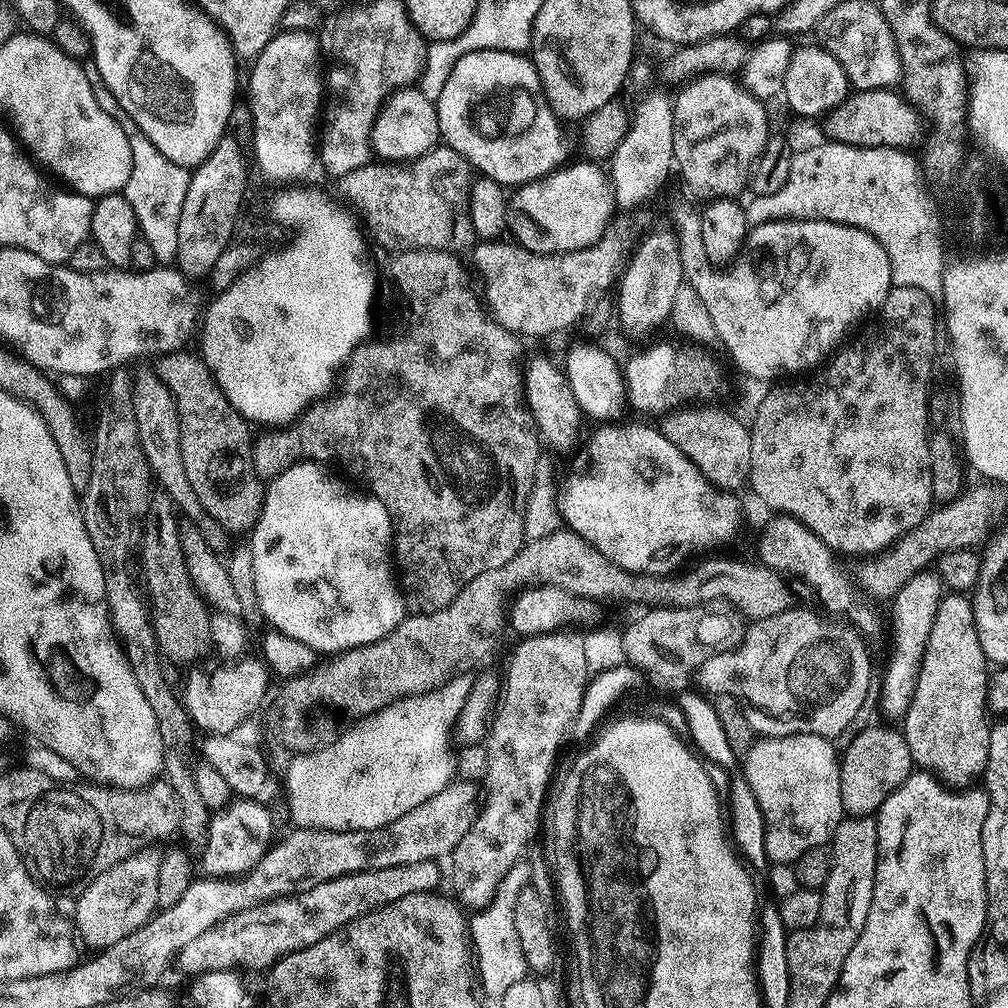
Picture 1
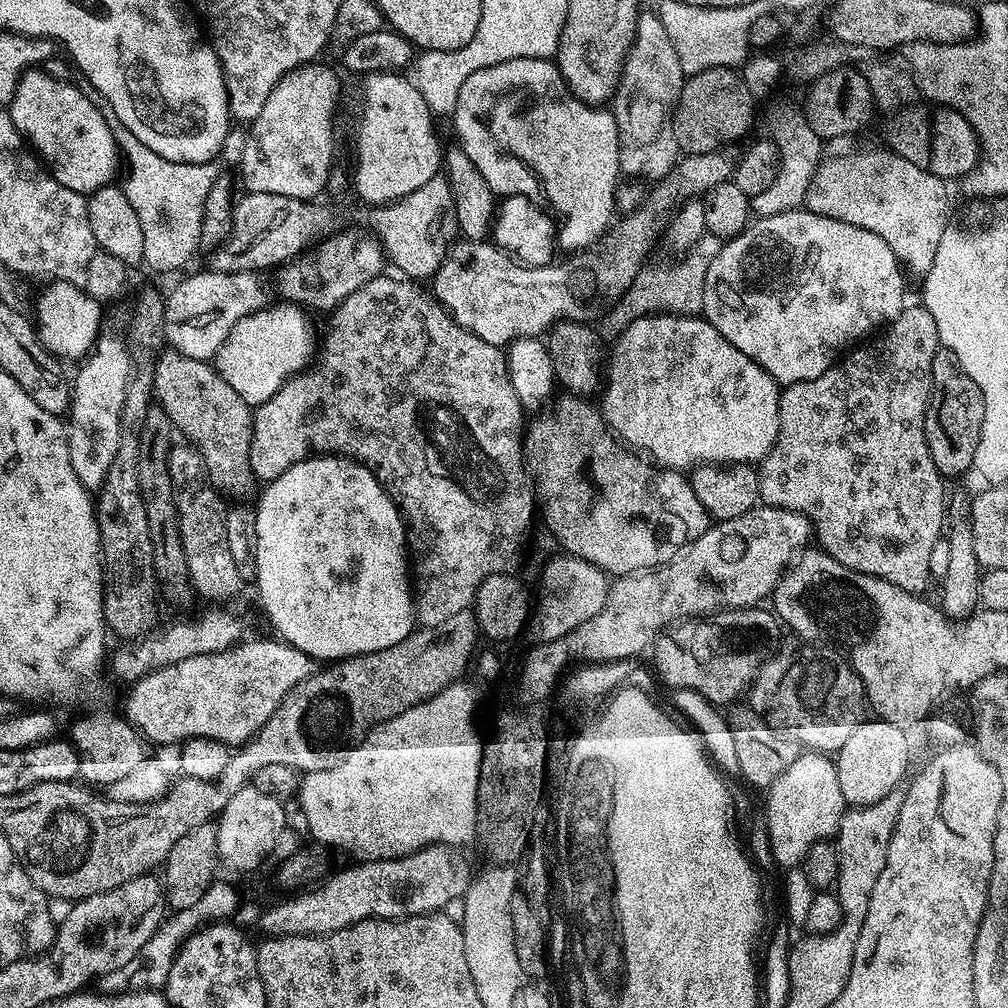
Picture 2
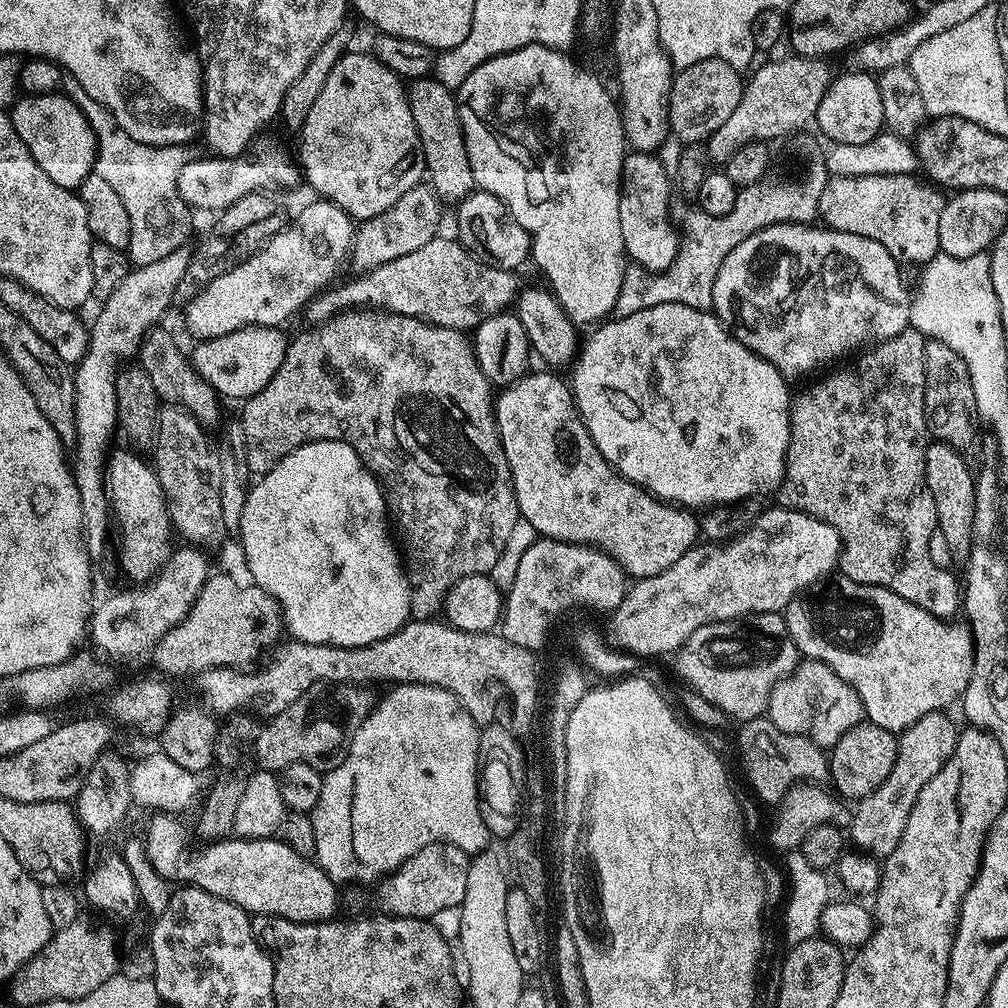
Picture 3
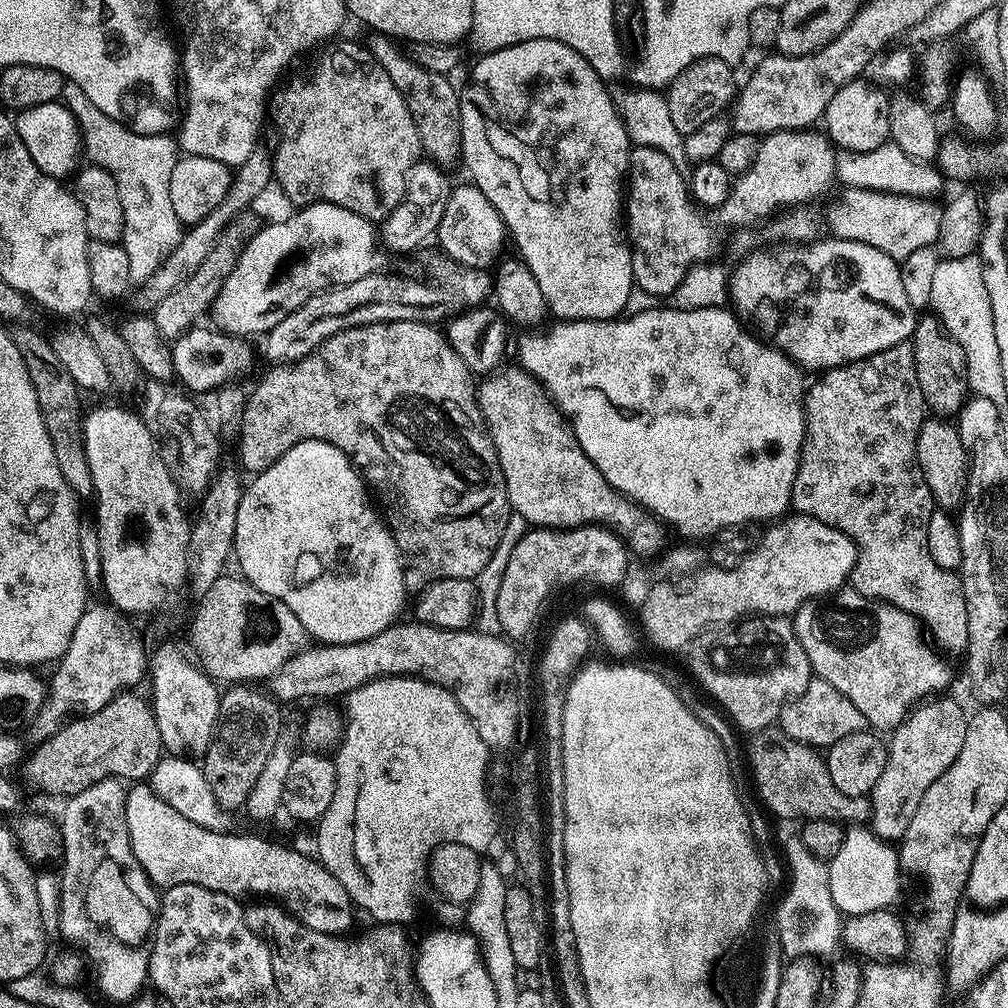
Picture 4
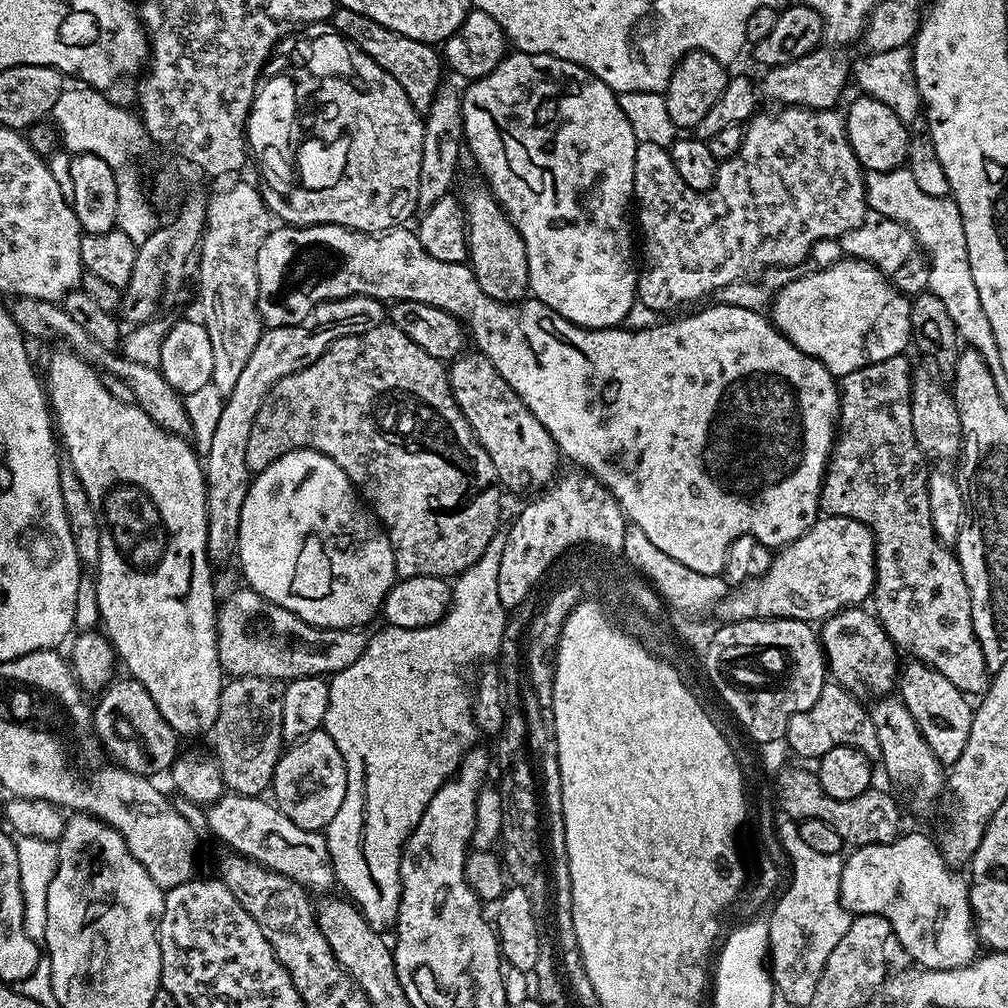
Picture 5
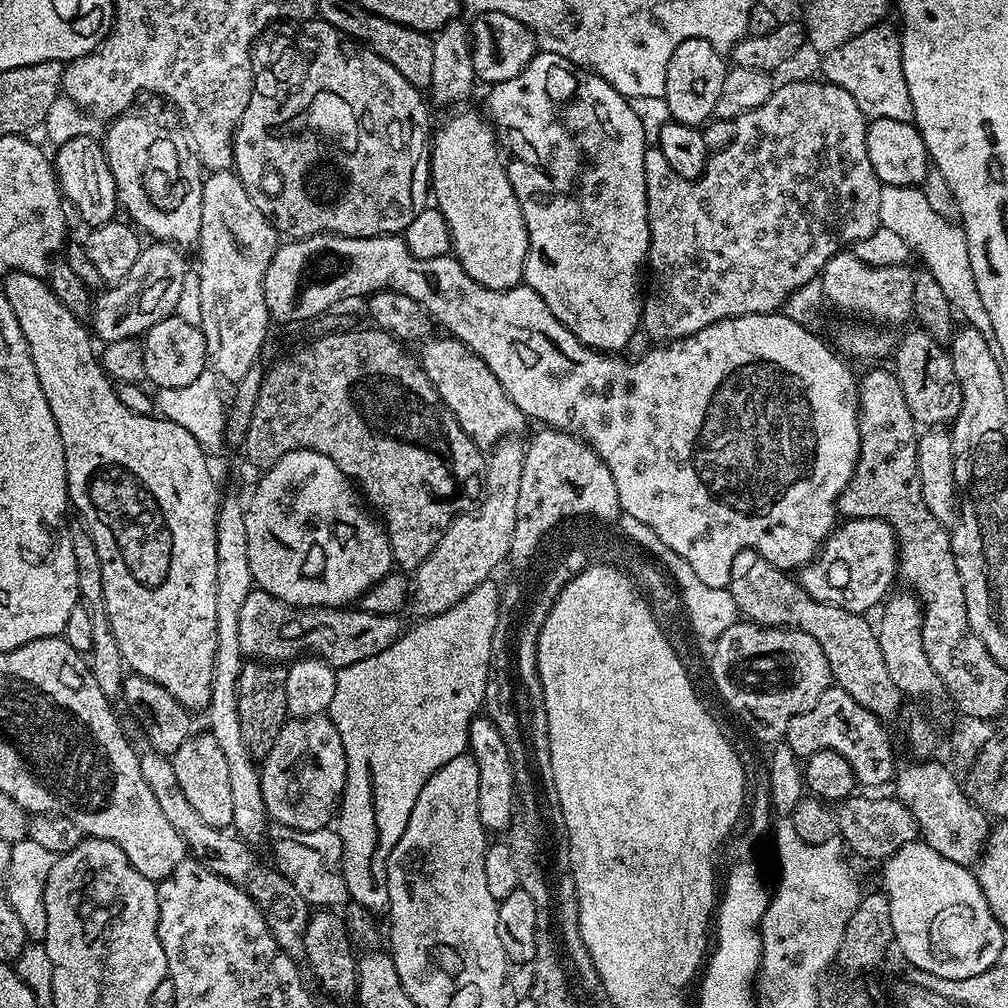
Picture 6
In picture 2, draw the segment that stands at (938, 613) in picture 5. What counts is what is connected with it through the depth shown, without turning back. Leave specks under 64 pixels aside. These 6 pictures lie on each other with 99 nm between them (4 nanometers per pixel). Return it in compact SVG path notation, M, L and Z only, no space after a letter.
M908 306L896 320L887 325L875 339L868 343L860 346L865 346L865 348L857 347L855 350L849 351L843 357L842 362L833 364L830 370L826 370L826 374L822 374L810 382L789 384L781 391L780 409L778 410L778 438L774 442L770 454L764 457L758 468L759 499L770 508L785 508L791 512L800 512L811 522L815 539L817 541L820 539L819 547L827 552L830 558L834 558L840 564L841 569L884 579L896 587L901 587L904 592L924 594L928 588L928 582L930 583L930 554L938 548L936 539L939 536L941 539L942 529L946 524L945 481L934 466L934 458L930 458L926 430L924 429L928 395L932 392L932 363L934 362L934 354L941 351L940 339L934 326L934 320L930 318L928 311L923 306L916 306L916 308Z

